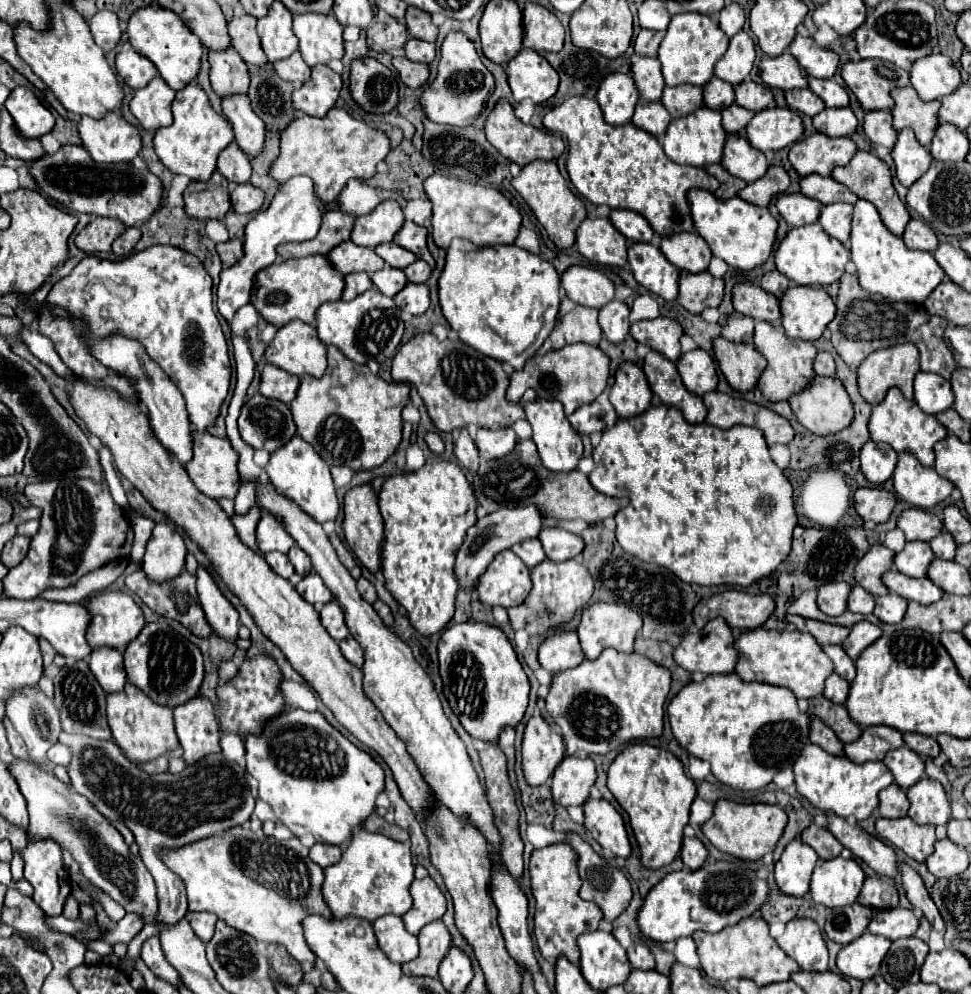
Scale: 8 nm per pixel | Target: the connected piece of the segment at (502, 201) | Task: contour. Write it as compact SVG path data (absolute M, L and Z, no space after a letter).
M430 175L424 181L424 191L432 201L432 239L438 247L446 249L454 237L468 239L478 247L514 243L522 217L518 209L514 209L510 201L496 189L464 183L444 175Z

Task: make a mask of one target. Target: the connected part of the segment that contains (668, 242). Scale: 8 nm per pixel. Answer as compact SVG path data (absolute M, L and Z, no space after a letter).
M694 231L664 235L658 247L672 265L690 273L704 271L712 257L708 243Z

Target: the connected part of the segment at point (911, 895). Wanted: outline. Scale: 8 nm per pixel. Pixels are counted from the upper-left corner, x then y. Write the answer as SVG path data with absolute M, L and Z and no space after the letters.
M904 861L898 863L898 871L900 871L900 875L902 875L902 885L904 885L904 893L906 893L908 901L910 901L914 907L920 907L920 909L924 911L926 919L932 923L932 927L934 927L936 931L944 931L944 929L946 929L946 927L944 927L944 921L942 921L942 917L940 917L940 913L938 913L932 897L928 895L926 887L924 887L924 883L922 883L922 879L920 879L920 875L918 875L912 867L908 867Z

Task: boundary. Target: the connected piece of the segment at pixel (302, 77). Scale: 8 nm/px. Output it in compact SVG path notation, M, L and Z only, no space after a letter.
M298 51L292 53L288 59L276 61L274 69L276 69L278 77L282 77L284 81L292 81L294 85L302 85L310 77L310 67L304 63L304 59L300 57Z

